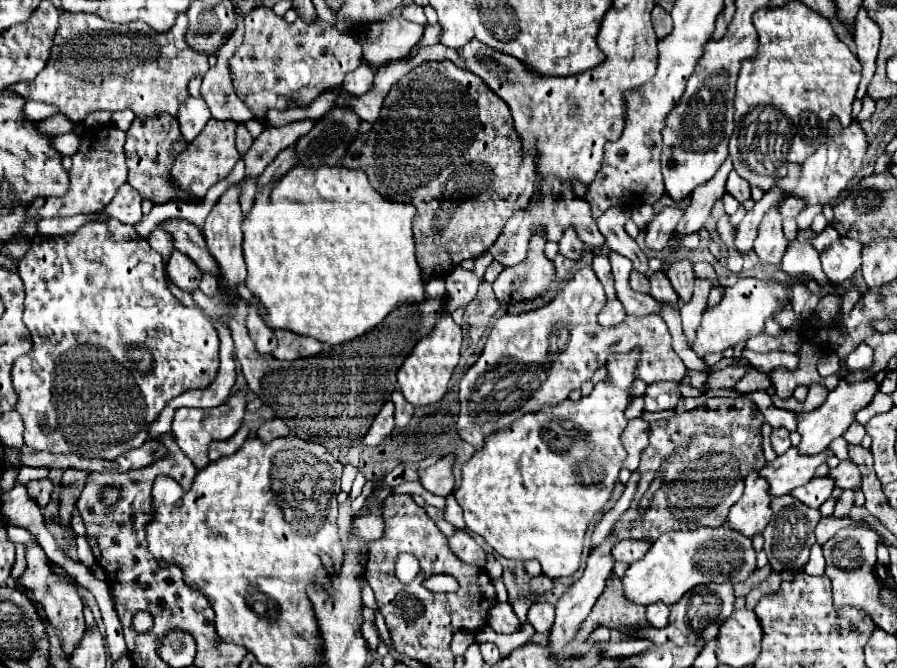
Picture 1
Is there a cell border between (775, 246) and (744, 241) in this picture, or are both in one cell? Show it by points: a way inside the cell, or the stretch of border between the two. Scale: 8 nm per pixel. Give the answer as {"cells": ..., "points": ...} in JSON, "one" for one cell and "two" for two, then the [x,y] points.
{"cells":"two","points":[[753,250],[758,226],[762,218],[765,217],[768,210],[771,210],[773,205],[779,204]]}

